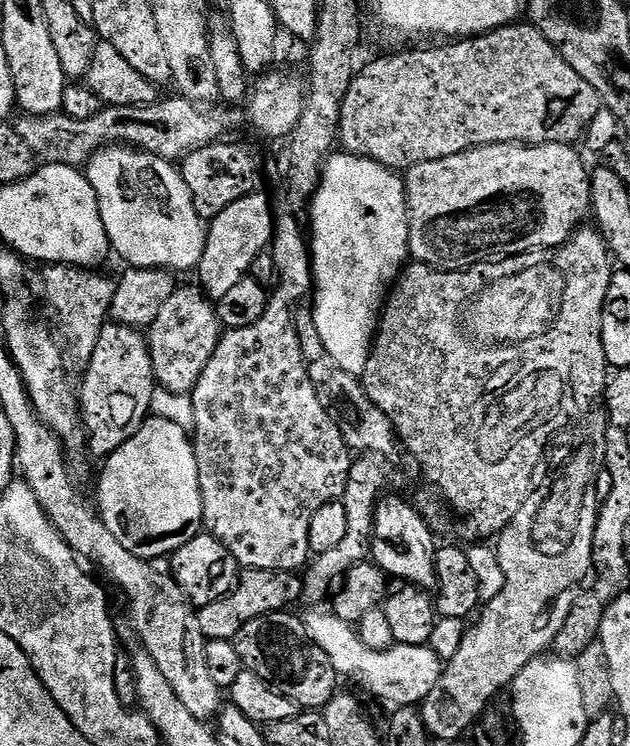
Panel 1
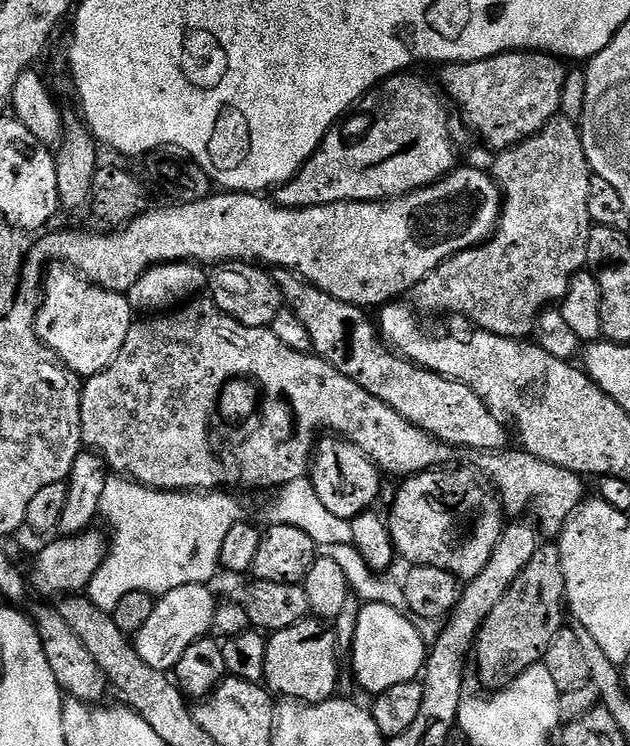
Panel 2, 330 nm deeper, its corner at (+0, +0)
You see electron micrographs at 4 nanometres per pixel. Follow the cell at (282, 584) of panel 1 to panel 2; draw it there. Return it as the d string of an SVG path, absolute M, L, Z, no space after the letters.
M444 466L439 470L419 472L416 476L407 477L392 502L392 509L386 512L386 519L392 545L401 561L409 560L407 563L412 566L434 566L454 574L461 582L467 582L478 578L478 574L486 570L486 564L490 562L490 556L494 554L504 533L506 513L499 495L485 483L475 467L456 467Z

